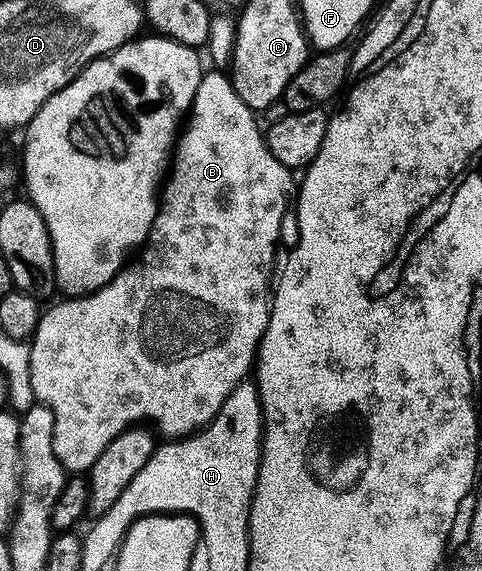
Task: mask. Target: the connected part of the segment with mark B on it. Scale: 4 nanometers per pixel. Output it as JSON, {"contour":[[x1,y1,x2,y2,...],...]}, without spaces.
{"contour":[[206,71,203,72,200,79,200,87,196,87,196,95,194,102,190,104,190,112,184,121,184,128,181,130,180,136,176,142,176,148,172,154,172,164,168,169,168,176,165,178,164,184,160,189,160,200,158,203,158,213,154,216,154,222,150,228,150,234,146,236,144,244,141,246,138,258,134,262,123,264,118,270,118,275,113,277,106,285,101,285,99,289,95,289,81,295,70,295,59,305,54,305,50,310,43,312,38,319,38,326,35,327,32,334,32,340,29,342,28,359,30,359,30,389,35,393,37,400,41,404,47,405,54,416,54,434,52,435,52,451,55,453,55,458,63,465,64,469,69,471,74,465,83,465,87,471,90,471,96,459,100,459,100,455,108,447,108,443,112,443,121,433,127,429,137,426,139,423,150,423,146,421,155,421,158,424,157,432,159,434,167,433,166,437,170,439,181,439,187,435,193,434,195,431,201,430,203,427,210,424,214,420,214,416,220,411,220,407,226,401,226,396,234,390,236,386,243,380,242,377,246,372,251,372,252,366,256,361,258,352,258,343,262,340,266,325,270,322,270,307,272,304,272,277,270,281,270,272,274,269,274,248,278,245,278,236,282,233,282,220,286,217,286,192,290,189,291,170,284,167,284,163,280,163,280,159,276,159,272,155,272,151,268,151,266,139,263,130,258,130,258,121,255,110,249,109,244,103,244,99,240,99,240,95,236,95,234,84,230,82,229,76,222,71]]}

